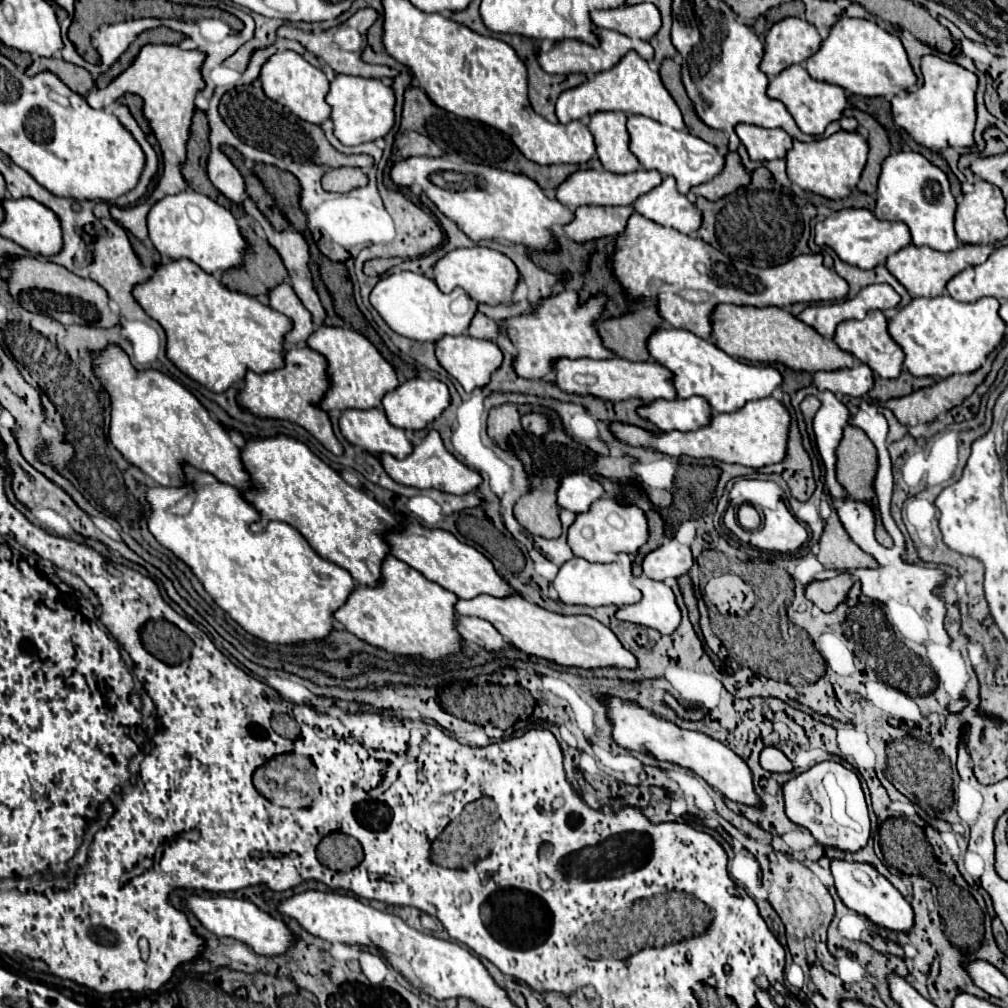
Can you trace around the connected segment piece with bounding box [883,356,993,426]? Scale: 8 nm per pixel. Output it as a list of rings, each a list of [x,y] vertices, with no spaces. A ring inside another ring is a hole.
[[[989,356],[987,362],[985,362],[977,372],[973,372],[973,374],[949,376],[949,378],[945,378],[945,380],[939,380],[939,382],[933,384],[931,388],[921,388],[921,390],[909,394],[909,396],[895,398],[895,400],[887,400],[887,402],[883,402],[883,406],[889,408],[889,410],[895,414],[895,418],[897,418],[903,426],[915,426],[915,424],[931,422],[931,420],[935,420],[939,414],[949,412],[951,408],[959,406],[965,398],[969,398],[969,396],[975,392],[975,388],[977,388],[977,386],[985,380],[985,376],[989,374],[991,362],[993,362],[993,356]]]

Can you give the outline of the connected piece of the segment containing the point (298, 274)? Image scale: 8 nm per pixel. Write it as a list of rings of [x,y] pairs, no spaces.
[[[249,197],[243,202],[243,207],[247,214],[265,228],[269,244],[281,254],[281,258],[289,270],[289,276],[291,276],[291,282],[293,282],[293,288],[295,288],[299,300],[313,314],[315,324],[321,326],[327,312],[325,312],[325,308],[323,308],[323,304],[315,292],[313,278],[309,272],[309,244],[293,228],[277,232]]]

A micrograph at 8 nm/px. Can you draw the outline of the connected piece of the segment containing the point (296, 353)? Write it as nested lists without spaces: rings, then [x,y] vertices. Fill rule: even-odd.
[[[309,346],[301,348],[289,348],[285,354],[285,368],[265,372],[265,374],[255,374],[249,372],[245,378],[245,390],[237,396],[237,402],[263,418],[283,418],[291,420],[305,430],[309,430],[329,452],[335,456],[343,454],[343,446],[337,440],[333,432],[333,424],[329,420],[329,414],[321,410],[319,402],[323,400],[325,392],[329,390],[329,376],[327,376],[327,360],[323,354],[311,350]],[[327,424],[327,426],[325,426]]]

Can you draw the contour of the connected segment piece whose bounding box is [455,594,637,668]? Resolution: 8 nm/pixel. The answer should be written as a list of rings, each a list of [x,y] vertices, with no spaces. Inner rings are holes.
[[[481,594],[471,600],[457,600],[455,612],[463,616],[477,616],[491,622],[497,632],[521,652],[557,662],[561,666],[579,666],[579,668],[603,668],[603,666],[617,666],[617,668],[635,668],[635,656],[623,648],[619,638],[599,620],[589,616],[563,616],[541,606],[527,602],[519,594],[511,594],[505,598]]]

